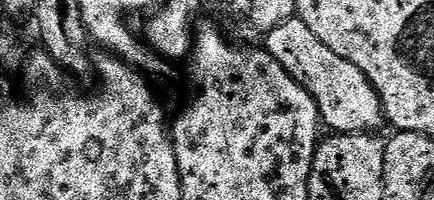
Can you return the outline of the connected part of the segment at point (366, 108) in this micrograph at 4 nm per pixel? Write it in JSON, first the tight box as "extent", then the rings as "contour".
{"extent":[264,18,386,135],"contour":[[[292,18],[283,21],[276,29],[271,29],[264,36],[264,50],[279,61],[283,67],[295,79],[311,97],[317,106],[317,114],[320,122],[329,126],[328,130],[343,135],[355,133],[377,133],[382,129],[381,123],[386,122],[385,108],[381,105],[381,96],[367,81],[367,77],[351,61],[343,61],[339,53],[331,53],[302,19]]]}

